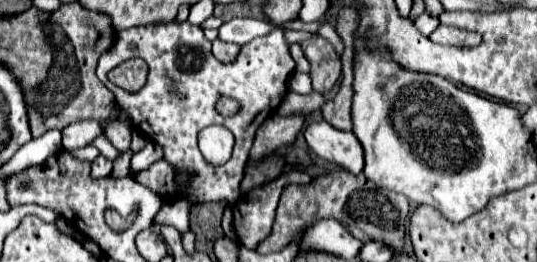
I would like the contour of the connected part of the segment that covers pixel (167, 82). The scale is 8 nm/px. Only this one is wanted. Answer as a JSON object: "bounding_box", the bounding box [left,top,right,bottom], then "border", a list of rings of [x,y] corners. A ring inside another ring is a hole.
{"bounding_box":[98,21,296,203],"border":[[[176,21],[166,25],[142,25],[118,31],[112,49],[100,57],[98,79],[114,93],[116,103],[128,115],[130,123],[156,145],[160,145],[164,159],[178,167],[178,179],[184,183],[184,199],[192,203],[234,203],[240,199],[240,181],[244,177],[244,165],[256,133],[250,131],[250,127],[254,127],[258,115],[266,117],[278,109],[286,95],[288,79],[296,69],[284,31],[286,29],[276,27],[268,35],[246,43],[232,63],[220,63],[210,51],[212,43],[196,25]],[[130,57],[142,57],[150,67],[148,81],[140,93],[128,93],[110,83],[106,77],[112,67]],[[220,95],[234,97],[242,105],[240,113],[226,119],[220,117],[214,109]],[[208,125],[224,125],[236,137],[230,161],[218,167],[210,165],[198,149],[198,133]],[[186,179],[190,181],[186,183]]]}

